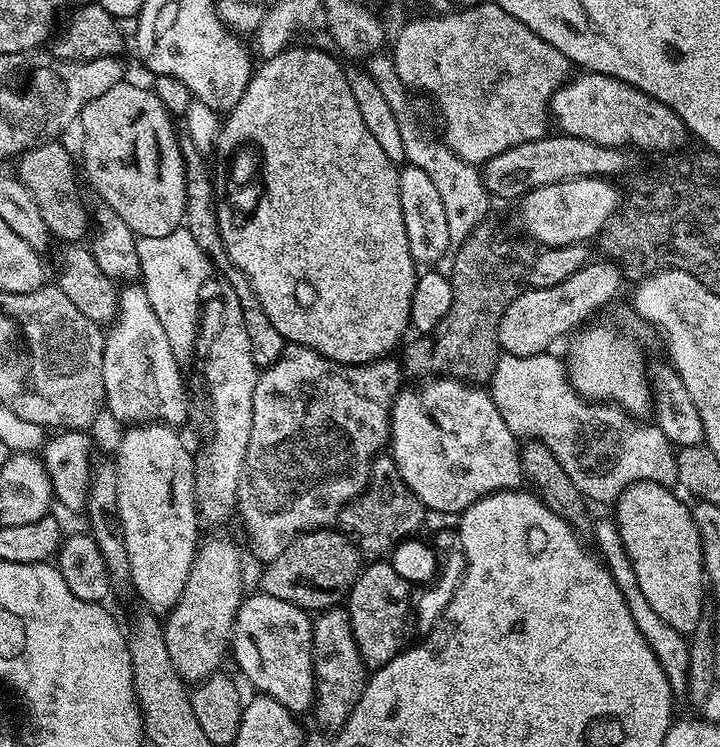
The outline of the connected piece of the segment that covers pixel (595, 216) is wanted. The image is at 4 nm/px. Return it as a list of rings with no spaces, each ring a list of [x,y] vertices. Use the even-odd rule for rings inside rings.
[[[587,176],[581,180],[567,180],[566,182],[535,188],[533,192],[528,192],[519,201],[520,224],[529,232],[525,233],[540,246],[553,248],[563,244],[579,244],[591,241],[591,236],[592,239],[599,237],[600,233],[604,231],[604,224],[614,215],[622,203],[621,189],[619,192],[612,184],[615,183],[609,182],[604,178]]]

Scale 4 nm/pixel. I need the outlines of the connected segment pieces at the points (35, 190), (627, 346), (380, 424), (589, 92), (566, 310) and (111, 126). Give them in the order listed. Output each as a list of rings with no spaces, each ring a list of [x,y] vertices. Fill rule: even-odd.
[[[45,142],[25,149],[19,154],[15,164],[14,175],[34,198],[34,203],[42,214],[42,222],[46,222],[49,233],[55,239],[57,236],[60,242],[83,241],[83,236],[87,237],[90,232],[90,212],[84,209],[83,202],[76,197],[76,192],[72,189],[71,154],[60,142]]]
[[[595,324],[575,333],[576,341],[566,355],[568,378],[574,390],[586,400],[615,404],[632,417],[646,417],[644,415],[649,415],[652,406],[652,389],[650,372],[646,364],[644,368],[639,346],[608,324]]]
[[[285,343],[282,354],[268,368],[263,369],[257,378],[257,386],[253,396],[253,422],[250,427],[249,445],[246,446],[245,462],[241,466],[240,480],[237,482],[235,511],[240,512],[240,520],[248,531],[248,540],[252,543],[252,552],[261,562],[269,562],[296,536],[303,532],[312,532],[315,528],[327,528],[339,517],[341,510],[351,500],[360,496],[368,486],[370,470],[376,456],[381,455],[389,447],[392,431],[392,400],[402,387],[402,364],[399,359],[385,358],[369,364],[339,364],[304,344]]]
[[[581,71],[576,75],[552,96],[550,116],[563,135],[586,138],[602,146],[631,146],[645,153],[668,152],[683,146],[686,129],[682,118],[670,106],[662,106],[658,98],[650,98],[650,94],[606,74]]]
[[[607,258],[599,259],[593,259],[586,266],[582,266],[578,274],[570,274],[570,278],[566,278],[566,282],[558,282],[558,286],[528,286],[521,290],[514,302],[506,306],[506,314],[502,314],[498,324],[498,342],[501,349],[509,356],[542,354],[549,351],[553,347],[551,344],[562,339],[567,332],[575,333],[581,326],[587,325],[593,319],[591,316],[620,292],[620,265]]]
[[[121,82],[110,86],[106,94],[98,94],[80,111],[78,129],[84,135],[84,172],[92,188],[101,196],[103,207],[114,210],[137,237],[165,237],[184,222],[186,182],[184,159],[178,135],[172,130],[173,117],[158,102],[151,87]]]

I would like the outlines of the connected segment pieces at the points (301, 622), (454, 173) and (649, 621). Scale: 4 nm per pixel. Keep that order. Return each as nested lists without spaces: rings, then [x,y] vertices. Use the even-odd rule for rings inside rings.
[[[265,595],[264,604],[256,608],[256,616],[237,615],[232,627],[231,659],[236,659],[240,672],[263,695],[274,698],[294,714],[307,713],[316,703],[316,675],[312,669],[312,622],[313,617],[298,605],[282,598]]]
[[[390,54],[369,57],[366,62],[368,72],[378,84],[379,90],[385,95],[390,110],[397,119],[398,130],[401,131],[402,146],[406,151],[406,162],[418,167],[431,177],[442,199],[451,247],[457,248],[466,238],[487,219],[487,212],[491,202],[490,194],[484,185],[483,175],[477,165],[467,163],[458,158],[445,143],[437,144],[424,132],[414,107],[409,106],[411,96],[404,83],[398,77],[397,68]]]
[[[597,519],[592,526],[595,551],[609,574],[614,578],[618,590],[622,590],[622,598],[626,598],[626,606],[630,610],[630,618],[646,638],[650,650],[658,658],[662,670],[672,687],[673,697],[680,698],[688,691],[688,641],[685,633],[674,630],[674,626],[666,626],[658,614],[654,614],[654,606],[646,602],[646,594],[642,594],[642,586],[638,586],[638,574],[634,574],[634,566],[630,562],[630,554],[626,554],[626,546],[622,546],[622,534],[618,530],[615,519]]]

